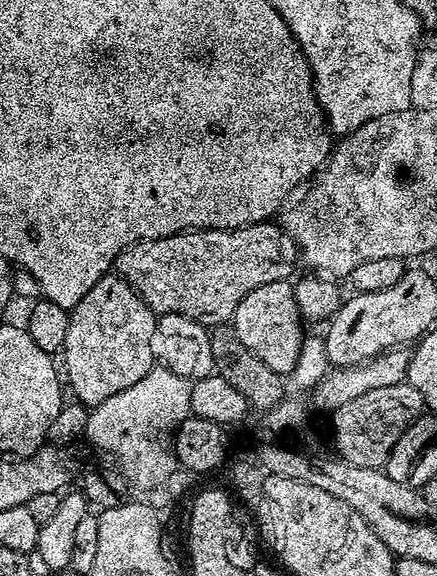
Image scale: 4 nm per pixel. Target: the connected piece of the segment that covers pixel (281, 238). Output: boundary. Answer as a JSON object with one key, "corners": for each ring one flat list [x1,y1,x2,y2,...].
{"corners":[[262,223,238,229,191,229,150,241,136,241,117,256,115,272,141,296,143,303,147,303,154,314,178,313,203,319,206,326,216,327,232,322,235,307,239,307,243,295,255,291,255,287,263,287,263,283,289,281,293,268,298,268,298,265,297,245,280,224]]}

